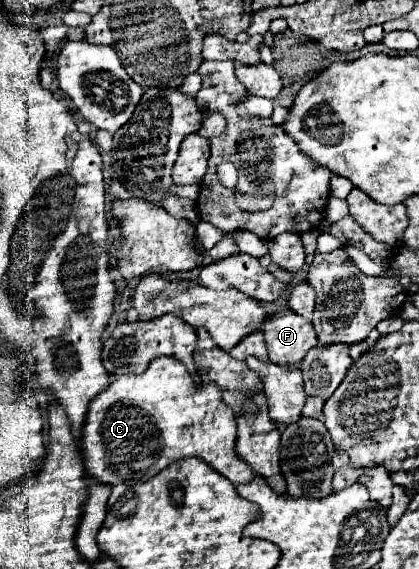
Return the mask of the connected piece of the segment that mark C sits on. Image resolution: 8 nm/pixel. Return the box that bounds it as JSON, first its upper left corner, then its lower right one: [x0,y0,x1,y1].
[84,356,252,484]

